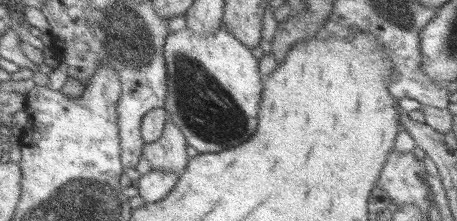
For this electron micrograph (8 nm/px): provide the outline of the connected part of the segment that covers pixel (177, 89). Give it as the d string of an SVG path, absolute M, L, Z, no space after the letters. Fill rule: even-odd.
M224 24L214 34L200 36L185 26L170 32L164 42L164 61L168 73L168 94L163 107L177 129L182 131L188 145L193 145L198 153L214 153L236 147L248 140L258 126L258 112L262 100L264 75L258 69L258 59L248 46L232 36Z

